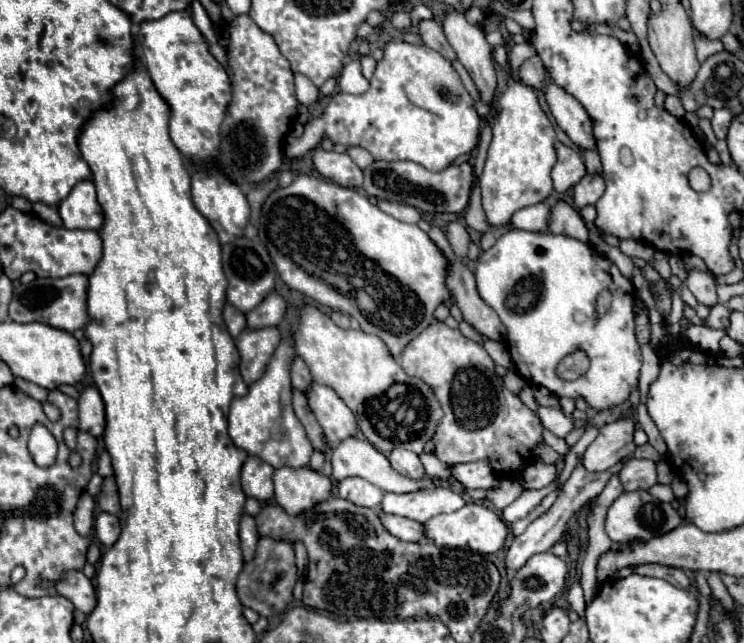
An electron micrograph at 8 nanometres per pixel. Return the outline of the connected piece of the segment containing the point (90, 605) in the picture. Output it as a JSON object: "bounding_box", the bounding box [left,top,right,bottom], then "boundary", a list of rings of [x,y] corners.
{"bounding_box":[56,570,96,614],"boundary":[[[70,570],[66,572],[56,584],[56,592],[64,598],[68,598],[78,610],[84,614],[90,614],[96,606],[96,588],[90,578],[84,576],[82,570]]]}

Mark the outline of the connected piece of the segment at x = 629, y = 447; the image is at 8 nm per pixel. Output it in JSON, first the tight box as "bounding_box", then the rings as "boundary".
{"bounding_box":[582,420,636,472],"boundary":[[[616,420],[606,424],[596,440],[586,448],[582,462],[588,472],[604,472],[614,466],[618,460],[632,456],[636,444],[632,442],[634,422],[632,420]]]}

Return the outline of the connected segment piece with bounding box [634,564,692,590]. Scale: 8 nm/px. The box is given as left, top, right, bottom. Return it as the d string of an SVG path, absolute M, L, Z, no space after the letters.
M644 564L644 566L636 566L634 568L640 576L652 576L652 578L662 578L666 582L670 582L672 586L686 590L692 586L690 576L680 570L680 568L668 568L668 566L658 566L658 564Z

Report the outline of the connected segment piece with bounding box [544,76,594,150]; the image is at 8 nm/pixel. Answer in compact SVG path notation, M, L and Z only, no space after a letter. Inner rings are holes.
M546 76L544 80L544 98L552 110L556 124L570 136L570 140L578 144L582 150L592 148L592 120L588 118L580 102L572 98L572 94L568 94L564 88L556 86L556 82L552 82L550 76Z

